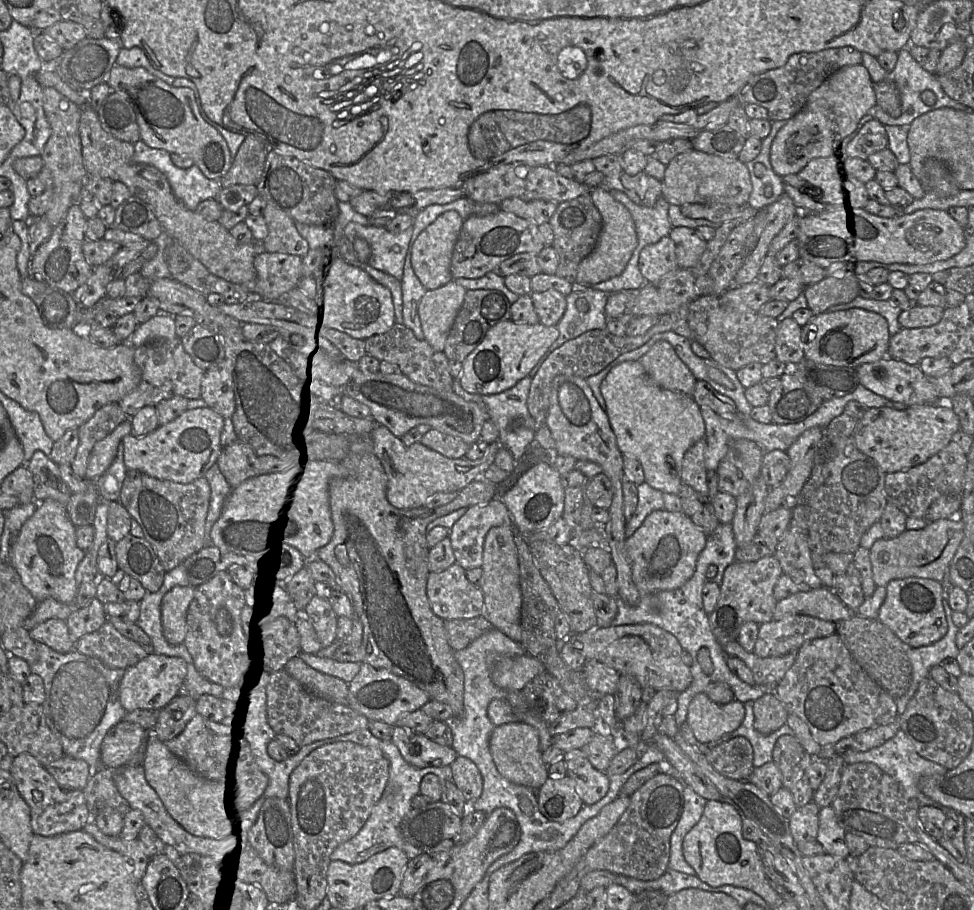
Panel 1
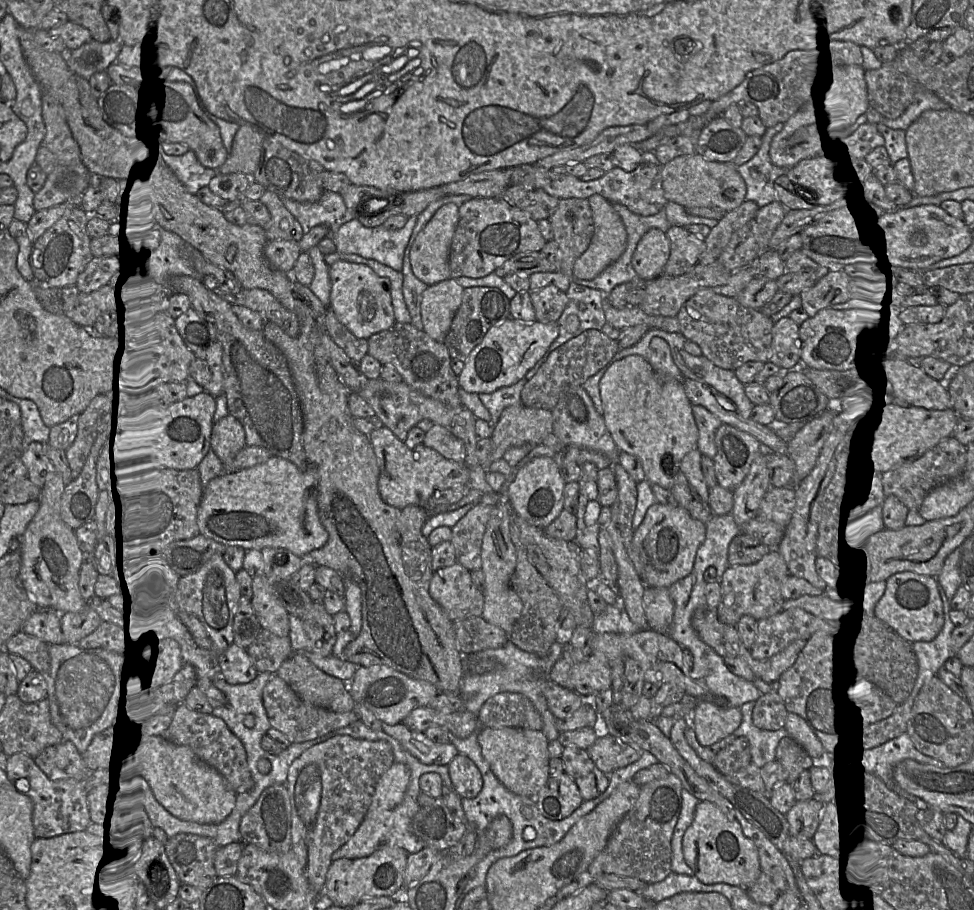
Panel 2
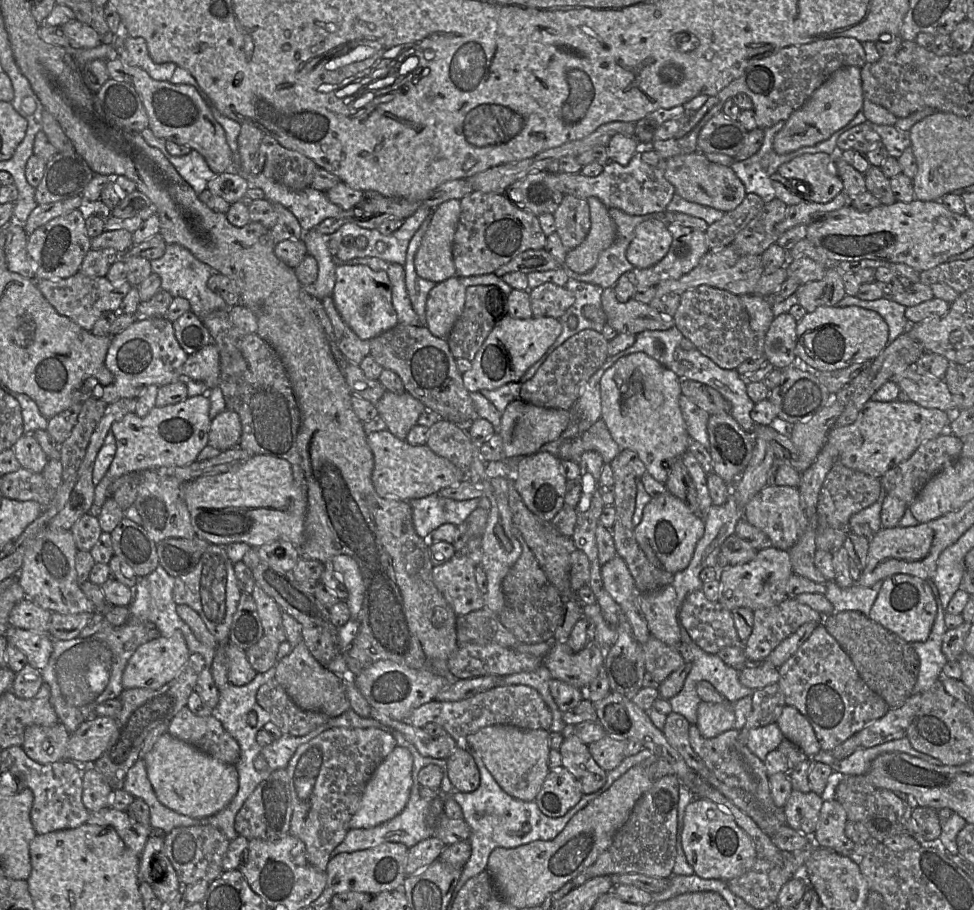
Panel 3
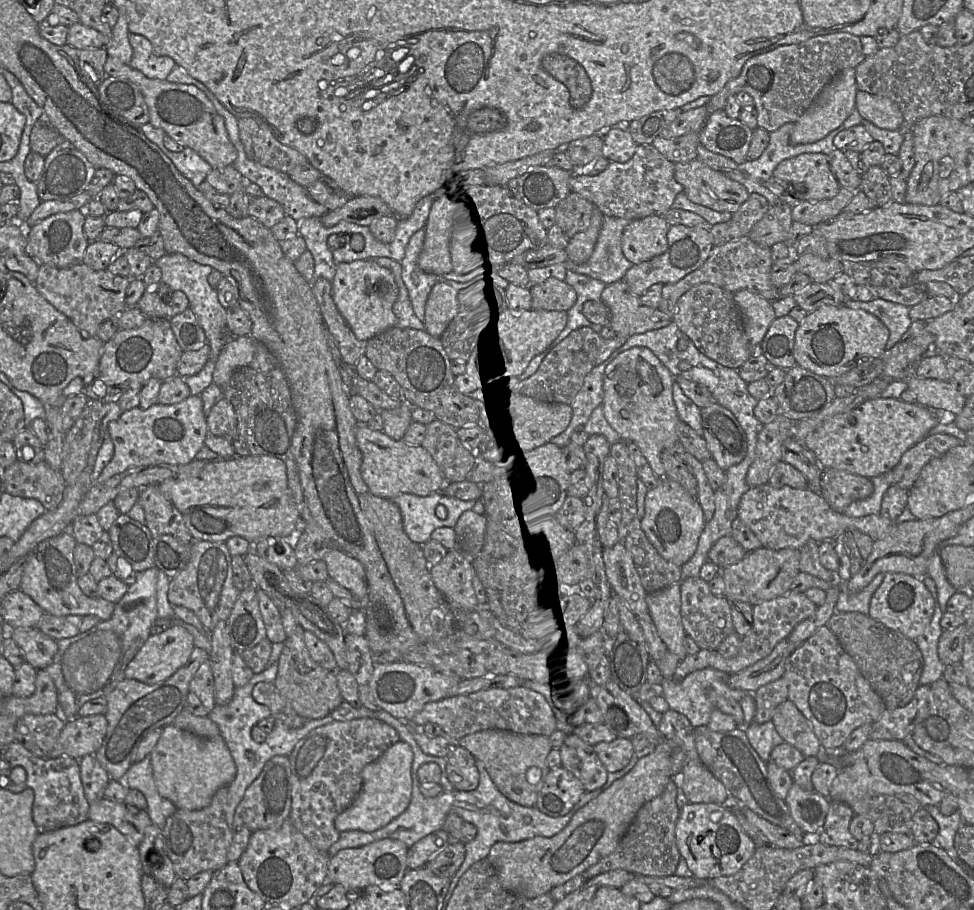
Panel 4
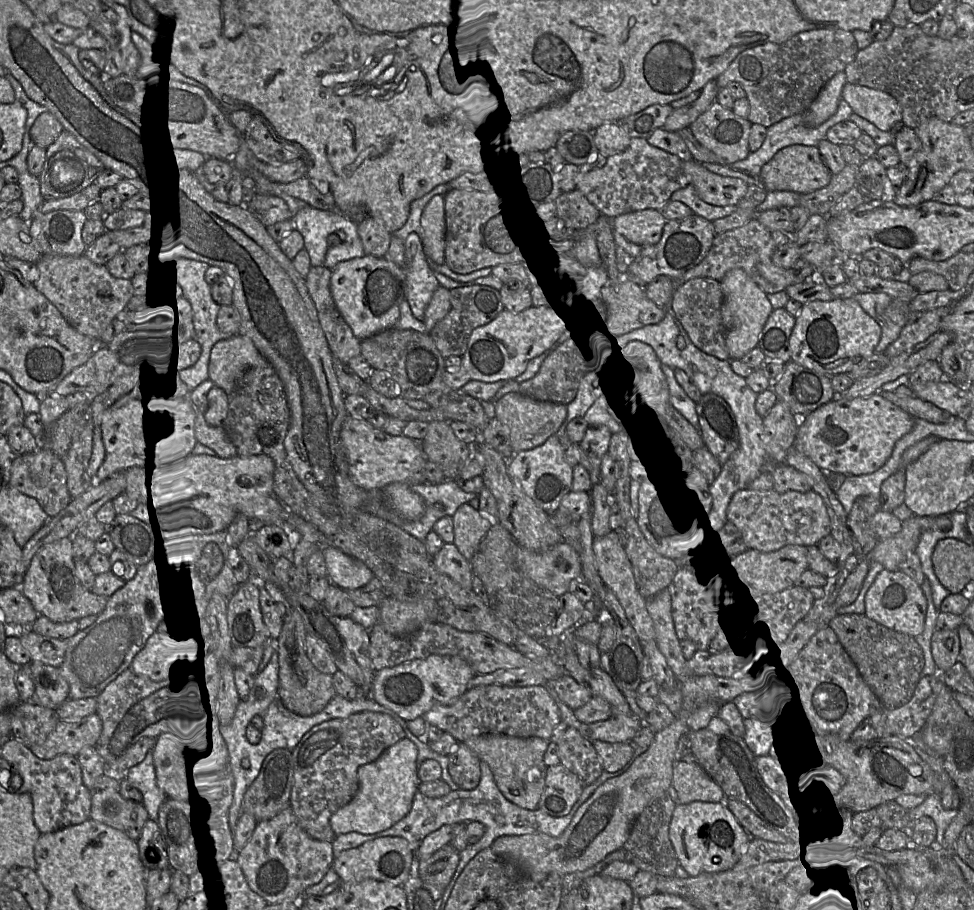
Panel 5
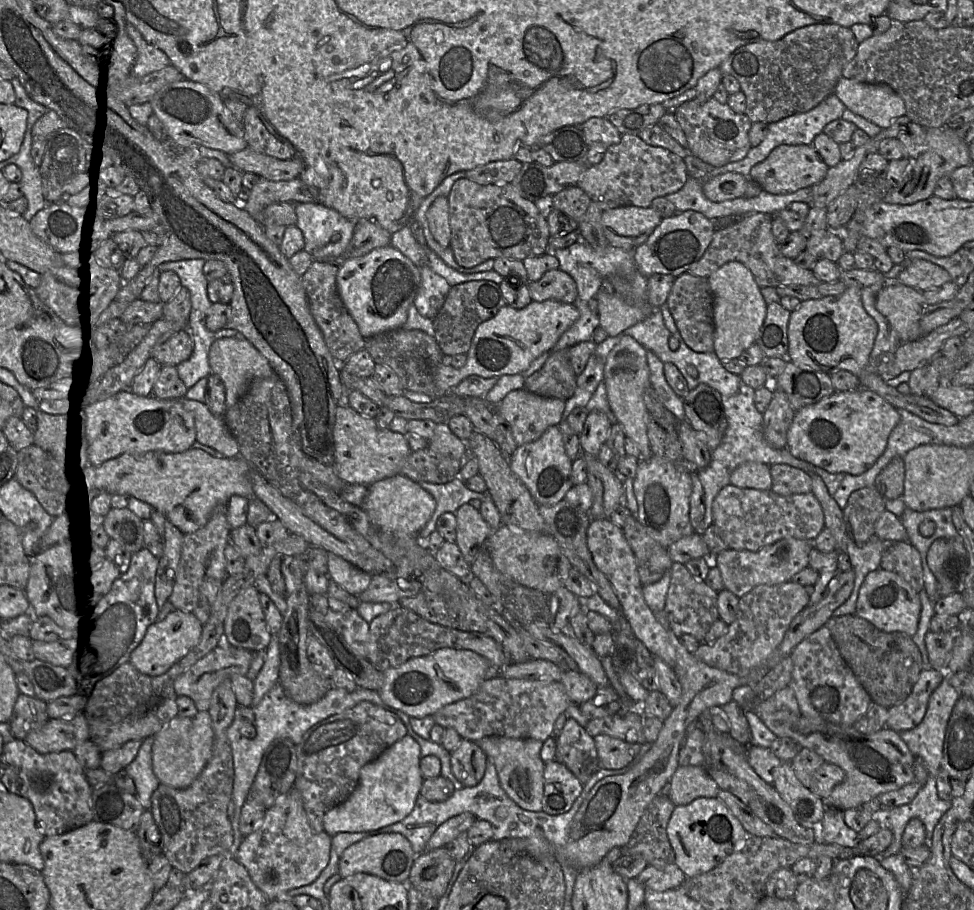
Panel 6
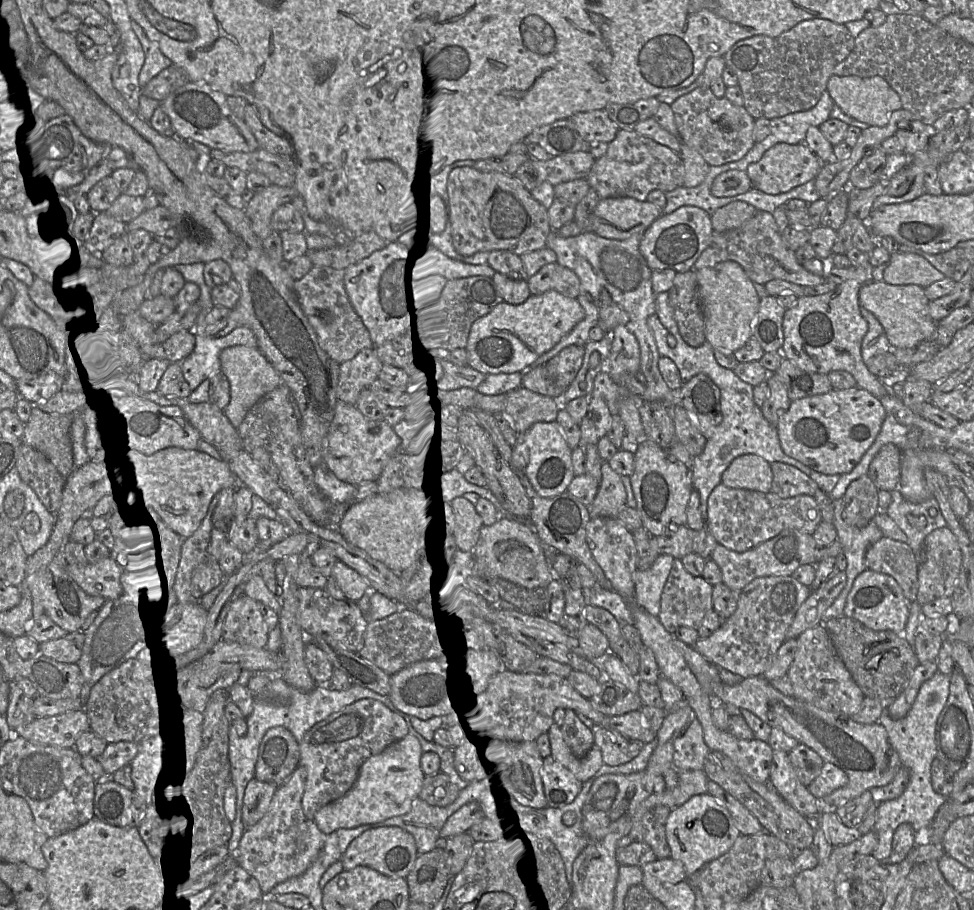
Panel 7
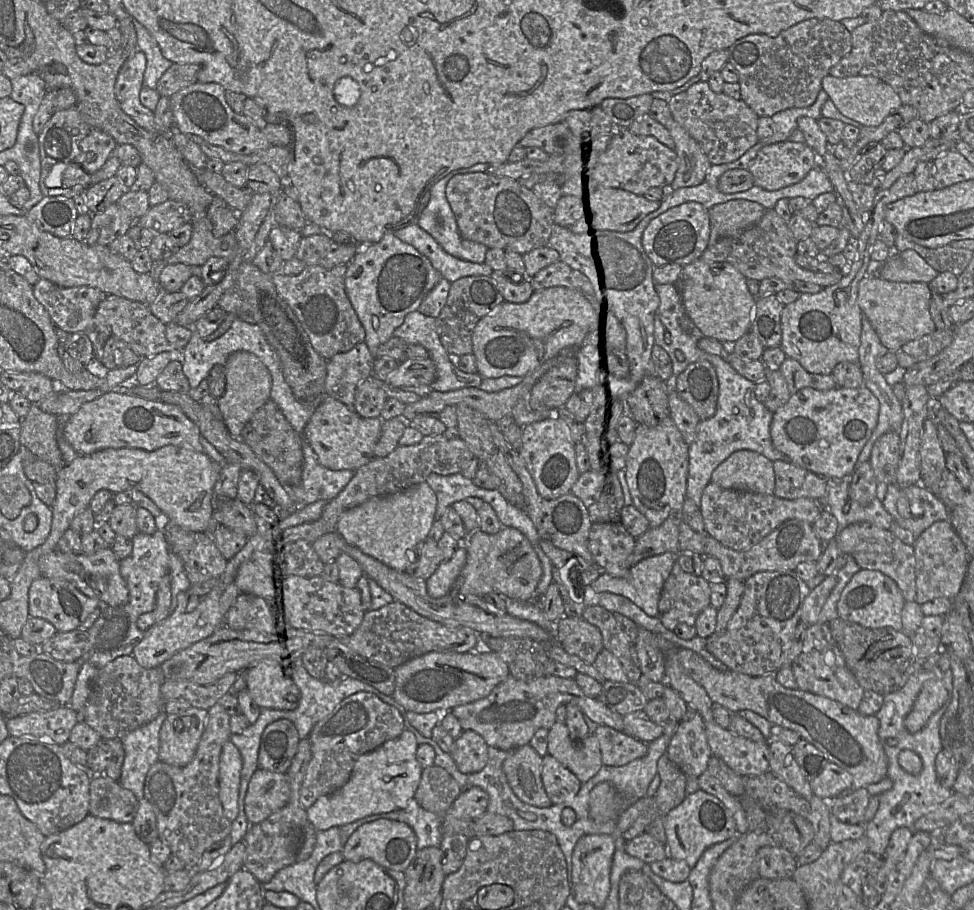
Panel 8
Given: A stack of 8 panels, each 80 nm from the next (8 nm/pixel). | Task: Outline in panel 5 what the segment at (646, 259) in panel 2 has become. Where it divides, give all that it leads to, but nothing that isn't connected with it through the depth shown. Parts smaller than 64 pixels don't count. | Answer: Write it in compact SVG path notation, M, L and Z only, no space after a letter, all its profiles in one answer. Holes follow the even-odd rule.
M654 209L618 215L611 221L614 241L622 254L633 259L637 257L643 249L655 245L660 241L666 222L660 212Z

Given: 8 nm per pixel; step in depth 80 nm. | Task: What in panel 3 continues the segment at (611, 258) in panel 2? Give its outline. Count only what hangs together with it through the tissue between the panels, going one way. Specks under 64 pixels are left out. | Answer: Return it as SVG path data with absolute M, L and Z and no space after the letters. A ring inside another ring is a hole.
M596 197L586 200L590 213L590 230L579 246L567 251L563 264L579 274L593 269L600 253L608 248L616 237L616 225L610 217L609 209Z

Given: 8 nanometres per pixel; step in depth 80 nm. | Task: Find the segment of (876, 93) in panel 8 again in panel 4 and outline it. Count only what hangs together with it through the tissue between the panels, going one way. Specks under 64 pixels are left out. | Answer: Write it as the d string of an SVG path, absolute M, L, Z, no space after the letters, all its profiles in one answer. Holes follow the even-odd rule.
M858 90L855 109L864 120L886 130L899 130L904 119L897 103L883 96Z

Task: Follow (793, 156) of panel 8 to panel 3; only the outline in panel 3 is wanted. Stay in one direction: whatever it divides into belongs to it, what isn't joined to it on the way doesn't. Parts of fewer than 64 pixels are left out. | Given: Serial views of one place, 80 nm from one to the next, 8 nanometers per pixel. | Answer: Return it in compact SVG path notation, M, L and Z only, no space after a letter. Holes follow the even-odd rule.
M804 154L779 166L777 173L793 184L793 194L806 203L827 203L843 192L835 157Z

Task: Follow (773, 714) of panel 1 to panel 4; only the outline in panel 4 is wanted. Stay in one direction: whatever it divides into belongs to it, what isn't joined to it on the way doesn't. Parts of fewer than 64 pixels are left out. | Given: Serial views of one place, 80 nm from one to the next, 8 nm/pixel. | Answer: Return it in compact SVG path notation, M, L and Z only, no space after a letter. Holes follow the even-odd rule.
M781 677L760 687L753 693L753 698L755 700L753 722L762 724L771 721L777 706L788 699L786 680Z

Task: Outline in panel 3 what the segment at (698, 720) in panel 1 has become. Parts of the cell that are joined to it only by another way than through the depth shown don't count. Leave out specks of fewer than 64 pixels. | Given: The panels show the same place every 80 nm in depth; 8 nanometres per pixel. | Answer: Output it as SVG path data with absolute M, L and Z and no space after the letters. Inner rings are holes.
M703 701L699 704L696 726L704 738L714 738L731 730L734 723L733 704L727 702L715 704Z

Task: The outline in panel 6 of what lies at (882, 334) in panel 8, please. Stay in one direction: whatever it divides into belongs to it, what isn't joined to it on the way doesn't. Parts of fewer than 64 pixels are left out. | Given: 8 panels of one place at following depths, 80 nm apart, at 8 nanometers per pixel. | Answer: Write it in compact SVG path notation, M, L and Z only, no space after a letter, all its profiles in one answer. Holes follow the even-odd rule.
M902 284L884 286L877 295L875 306L897 332L900 344L916 341L922 336L921 291Z

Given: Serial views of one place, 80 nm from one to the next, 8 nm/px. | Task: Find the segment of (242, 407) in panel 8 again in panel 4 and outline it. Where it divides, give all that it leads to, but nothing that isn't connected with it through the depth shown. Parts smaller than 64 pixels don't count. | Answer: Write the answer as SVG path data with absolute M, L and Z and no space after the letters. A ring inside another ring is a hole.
M234 336L228 339L216 361L213 382L225 386L233 373L248 365L256 351L255 340L251 336Z

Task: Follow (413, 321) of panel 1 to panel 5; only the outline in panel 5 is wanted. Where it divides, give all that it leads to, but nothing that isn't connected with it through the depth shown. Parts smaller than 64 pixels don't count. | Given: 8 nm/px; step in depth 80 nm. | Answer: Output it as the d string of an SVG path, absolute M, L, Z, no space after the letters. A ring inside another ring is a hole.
M411 232L405 239L405 298L413 315L424 321L424 315L439 281L430 267L418 232Z

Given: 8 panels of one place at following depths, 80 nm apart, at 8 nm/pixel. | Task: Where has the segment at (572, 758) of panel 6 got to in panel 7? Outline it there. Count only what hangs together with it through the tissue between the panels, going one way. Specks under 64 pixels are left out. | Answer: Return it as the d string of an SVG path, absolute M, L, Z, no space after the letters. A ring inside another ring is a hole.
M572 709L566 710L561 730L565 743L578 758L585 757L594 745L593 731L579 719Z

